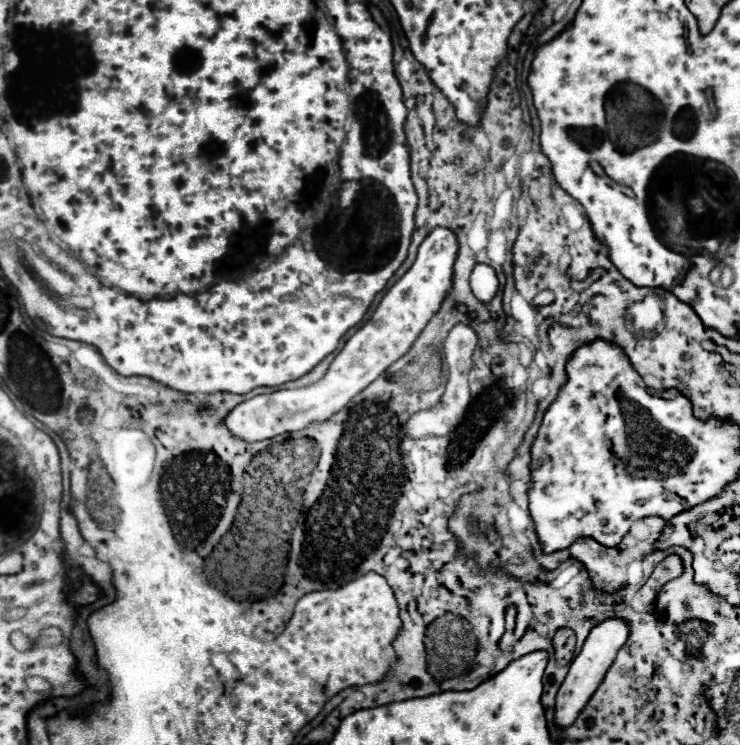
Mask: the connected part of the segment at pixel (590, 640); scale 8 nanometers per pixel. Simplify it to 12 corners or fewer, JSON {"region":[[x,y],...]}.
{"region":[[622,618],[590,630],[558,694],[554,722],[570,726],[630,634]]}

